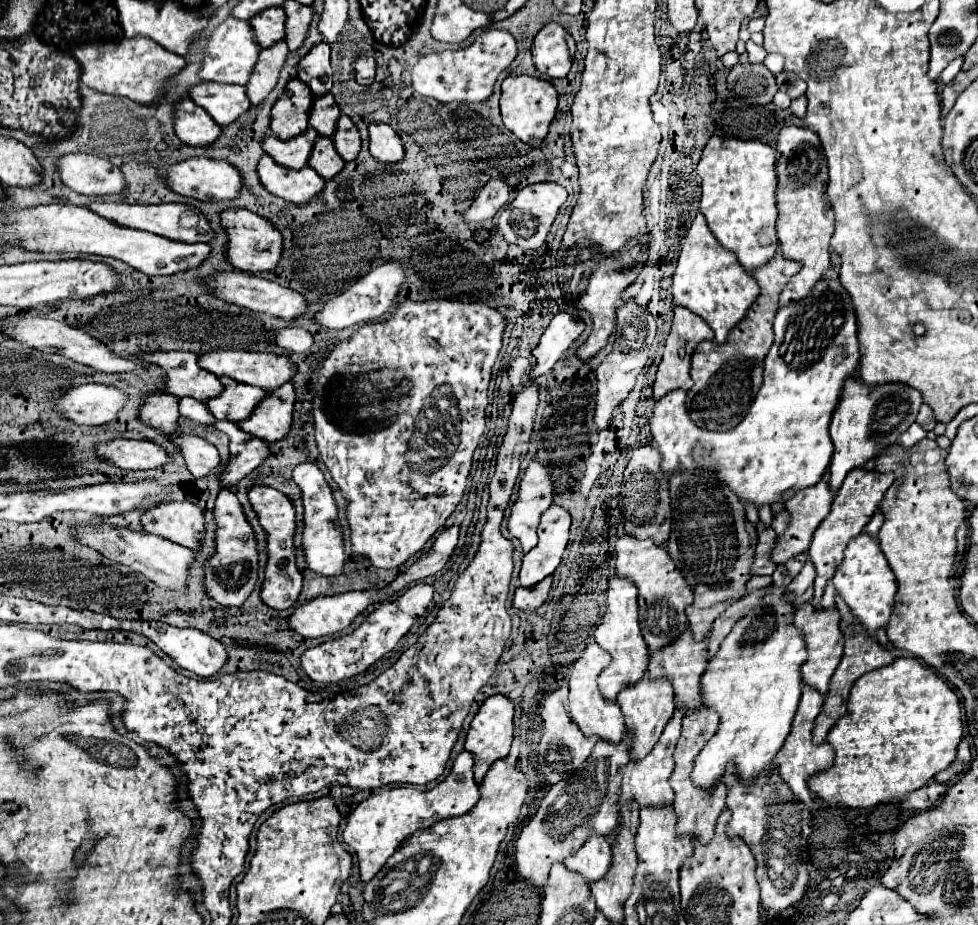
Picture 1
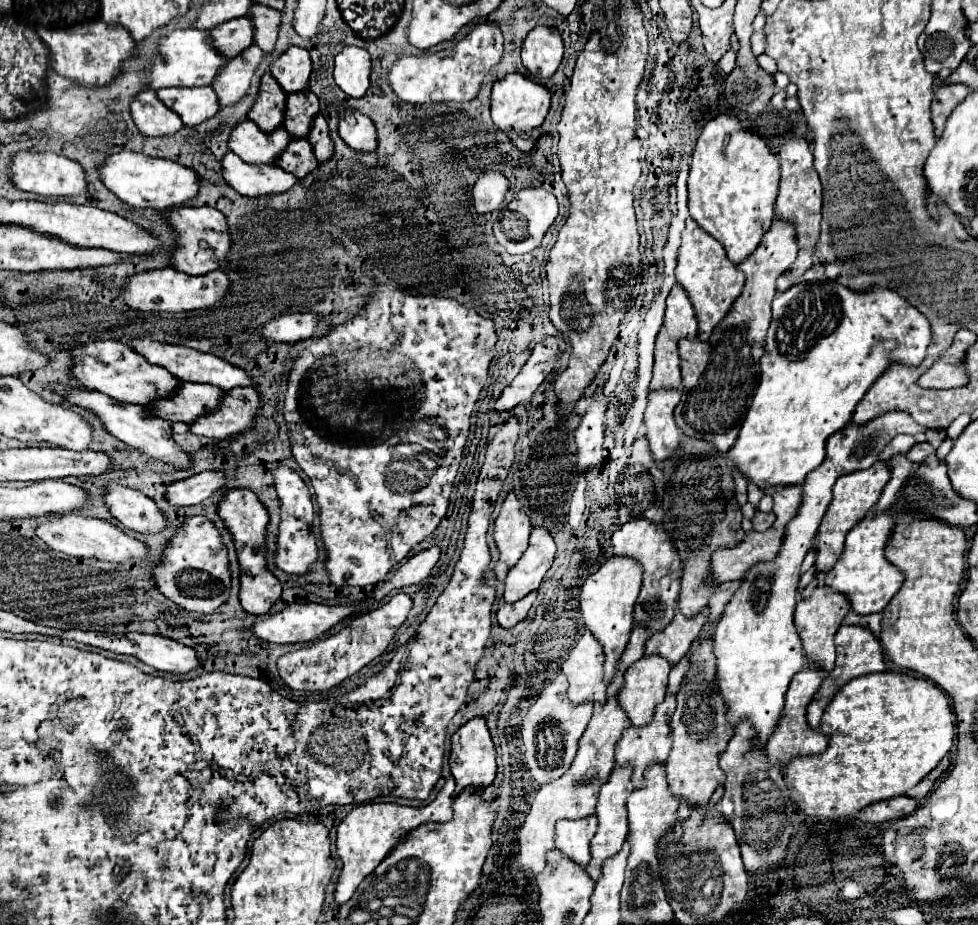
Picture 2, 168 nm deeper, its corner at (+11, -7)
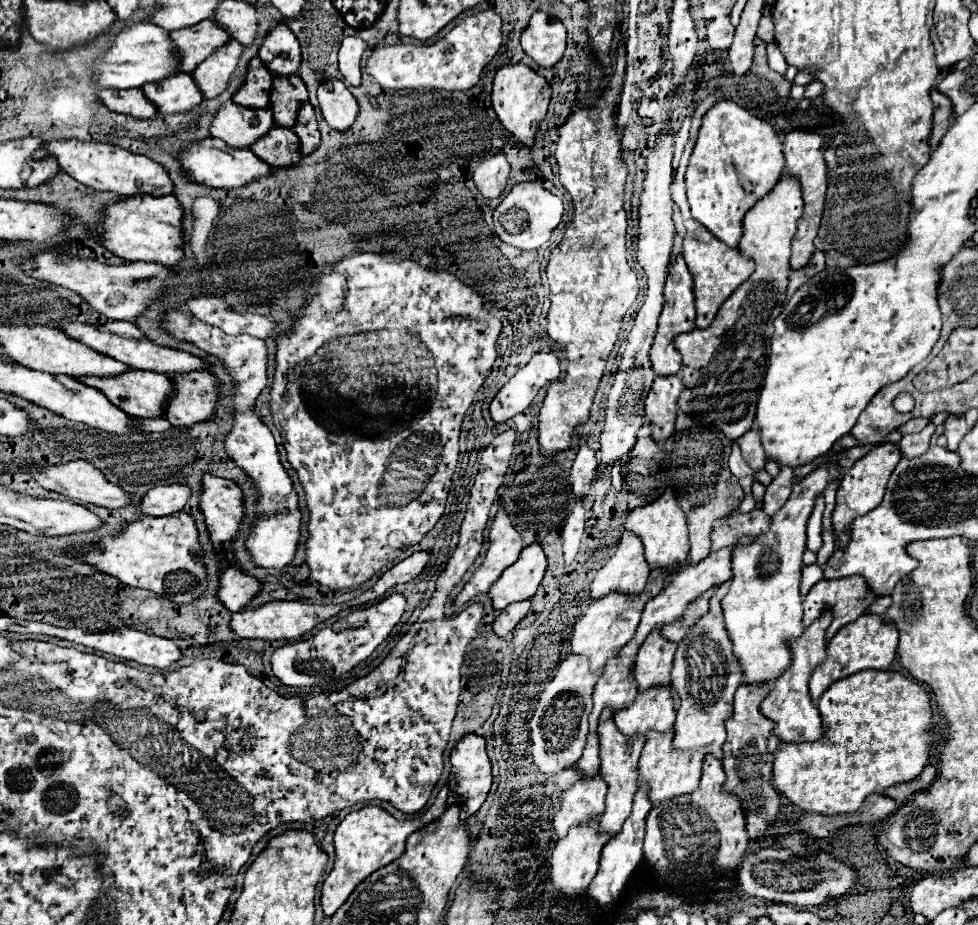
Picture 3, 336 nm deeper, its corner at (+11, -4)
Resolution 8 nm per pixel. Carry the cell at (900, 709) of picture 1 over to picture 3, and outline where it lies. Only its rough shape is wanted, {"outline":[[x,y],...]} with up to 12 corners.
{"outline":[[896,671],[838,679],[824,735],[780,743],[774,789],[804,811],[854,813],[920,775],[928,691]]}

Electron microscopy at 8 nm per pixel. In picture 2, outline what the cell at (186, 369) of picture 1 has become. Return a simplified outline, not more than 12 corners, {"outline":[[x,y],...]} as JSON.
{"outline":[[116,340],[72,348],[70,374],[118,402],[172,398],[180,380]]}

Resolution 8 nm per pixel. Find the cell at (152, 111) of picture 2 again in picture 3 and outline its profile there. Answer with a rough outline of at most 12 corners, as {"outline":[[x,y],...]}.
{"outline":[[98,89],[110,111],[136,119],[156,117],[142,89]]}

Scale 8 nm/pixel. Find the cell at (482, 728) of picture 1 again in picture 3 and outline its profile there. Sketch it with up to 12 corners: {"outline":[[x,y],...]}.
{"outline":[[474,733],[452,749],[450,793],[466,821],[492,785],[486,741]]}

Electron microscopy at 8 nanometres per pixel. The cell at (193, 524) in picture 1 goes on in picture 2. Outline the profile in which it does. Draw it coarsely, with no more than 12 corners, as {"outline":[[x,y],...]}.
{"outline":[[108,486],[106,506],[138,534],[158,534],[168,520],[132,488]]}

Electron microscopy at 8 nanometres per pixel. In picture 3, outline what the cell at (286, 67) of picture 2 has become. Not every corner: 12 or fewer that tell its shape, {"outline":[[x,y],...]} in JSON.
{"outline":[[284,23],[264,37],[258,57],[276,75],[296,73],[300,45]]}

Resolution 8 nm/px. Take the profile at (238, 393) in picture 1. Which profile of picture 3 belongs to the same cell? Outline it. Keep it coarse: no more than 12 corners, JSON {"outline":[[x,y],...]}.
{"outline":[[78,377],[132,417],[162,417],[168,377]]}

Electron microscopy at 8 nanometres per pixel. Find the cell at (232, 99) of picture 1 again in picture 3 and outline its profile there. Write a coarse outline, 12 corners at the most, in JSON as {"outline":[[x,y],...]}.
{"outline":[[174,73],[142,91],[158,113],[202,103],[188,73]]}

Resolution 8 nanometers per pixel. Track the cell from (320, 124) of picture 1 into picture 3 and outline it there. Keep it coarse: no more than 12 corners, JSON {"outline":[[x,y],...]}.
{"outline":[[274,75],[270,109],[274,123],[292,127],[300,103],[308,101],[302,79]]}

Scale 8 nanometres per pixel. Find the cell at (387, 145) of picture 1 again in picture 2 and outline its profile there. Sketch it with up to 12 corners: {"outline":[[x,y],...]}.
{"outline":[[354,110],[338,132],[358,152],[376,152],[376,126]]}

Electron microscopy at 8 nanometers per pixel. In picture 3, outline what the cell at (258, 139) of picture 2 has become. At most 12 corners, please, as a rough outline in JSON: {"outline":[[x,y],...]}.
{"outline":[[218,107],[210,135],[250,147],[274,127],[272,111]]}

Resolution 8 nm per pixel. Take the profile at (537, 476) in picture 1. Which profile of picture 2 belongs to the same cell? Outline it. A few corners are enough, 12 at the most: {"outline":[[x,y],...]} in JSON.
{"outline":[[508,492],[494,522],[500,580],[526,552],[530,516]]}

